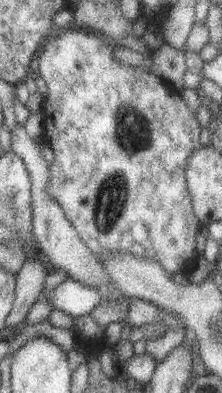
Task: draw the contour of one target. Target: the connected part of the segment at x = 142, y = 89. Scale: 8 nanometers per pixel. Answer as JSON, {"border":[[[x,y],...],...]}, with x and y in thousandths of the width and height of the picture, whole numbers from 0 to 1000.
{"border":[[[279,71],[279,81],[243,97],[225,97],[194,115],[194,130],[167,145],[167,196],[203,216],[185,321],[194,344],[212,354],[212,372],[230,377],[239,405],[221,415],[221,463],[212,463],[212,491],[275,527],[288,552],[311,570],[347,585],[356,608],[410,636],[419,649],[482,654],[518,644],[581,644],[622,656],[703,664],[757,697],[779,700],[815,692],[833,674],[887,654],[878,636],[878,598],[896,580],[896,562],[874,552],[860,514],[833,466],[833,417],[842,397],[869,382],[905,374],[896,366],[896,313],[865,282],[842,275],[811,237],[793,237],[748,211],[707,196],[658,186],[626,173],[554,165],[545,155],[518,155],[509,145],[518,117],[477,102],[428,94],[414,84],[365,74]]]}

